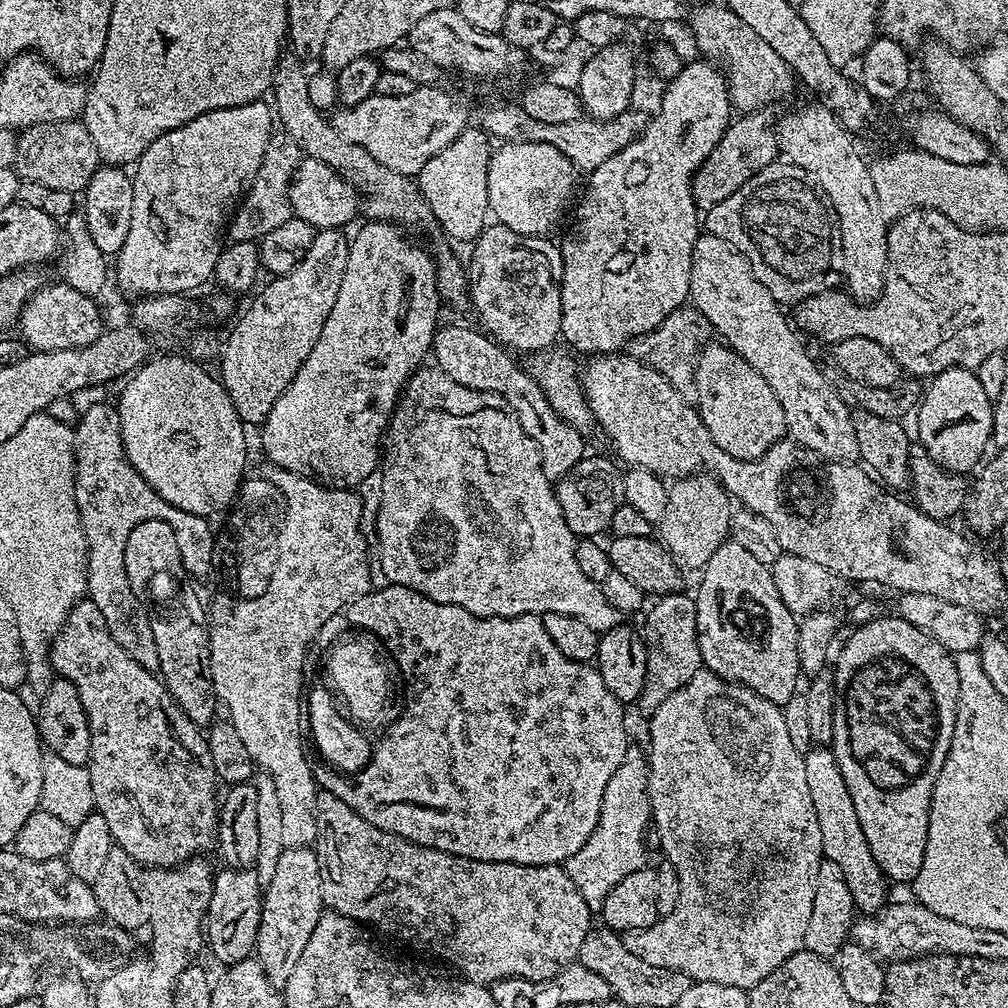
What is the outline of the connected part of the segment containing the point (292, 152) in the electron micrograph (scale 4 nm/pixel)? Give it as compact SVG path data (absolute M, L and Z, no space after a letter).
M277 131L268 139L266 154L262 154L262 166L258 166L258 174L249 183L227 225L226 232L232 240L259 241L261 236L270 234L274 226L282 226L282 222L293 219L292 207L288 201L288 187L301 159L298 142L294 142L294 138L290 138L287 132Z

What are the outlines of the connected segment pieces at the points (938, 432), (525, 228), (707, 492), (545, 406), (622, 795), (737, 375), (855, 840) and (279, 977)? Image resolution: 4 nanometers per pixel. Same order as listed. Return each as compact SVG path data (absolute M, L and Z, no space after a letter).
M951 368L939 372L931 377L929 384L932 385L923 389L914 412L916 432L920 435L917 436L918 443L947 472L968 474L972 467L975 469L985 459L984 451L990 448L994 402L986 398L982 382L978 382L975 371L970 368Z
M513 140L499 147L488 163L489 213L495 223L504 224L518 234L547 237L548 231L559 222L564 207L573 203L572 191L578 179L576 168L562 150L546 146L546 142Z
M683 476L669 487L666 514L662 514L662 522L658 525L658 539L681 569L703 569L714 550L718 550L718 546L729 539L733 511L733 498L712 476Z
M448 324L445 328L443 325L437 327L430 352L433 357L436 355L435 367L454 378L454 382L470 386L470 390L493 392L508 403L518 422L522 422L522 430L526 430L526 434L530 434L538 446L542 458L542 474L546 474L548 480L560 480L576 463L584 459L585 437L556 413L546 394L542 394L542 386L538 386L538 382L534 382L534 378L530 378L528 371L521 365L519 368L508 357L511 355L491 336L480 330L475 332L464 324Z
M630 746L626 750L626 758L622 758L622 766L614 770L614 778L606 782L606 794L602 794L602 808L598 818L598 826L594 826L594 834L586 838L586 846L578 850L563 867L578 886L578 894L586 898L586 906L599 910L606 894L626 878L635 868L641 867L640 860L646 853L646 833L650 828L650 805L648 802L648 758L643 747Z
M723 342L705 344L700 350L700 355L696 357L696 404L701 420L710 432L710 437L726 454L733 455L736 459L758 459L776 443L783 441L788 431L782 406L774 390L770 390L766 378L762 378L762 374L758 374L758 370L750 366L750 362L743 360Z
M816 746L805 755L804 761L810 799L814 801L814 814L818 814L818 830L822 830L824 859L838 862L842 878L846 878L846 886L850 886L857 913L875 914L885 907L890 884L878 862L874 862L874 854L870 854L868 839L862 834L862 822L858 822L858 810L854 810L850 790L846 790L846 778L842 778L842 770L838 770L836 755L831 747Z
M311 847L285 848L275 867L274 878L262 892L254 949L255 959L260 961L270 986L282 990L290 982L290 973L298 958L302 958L302 950L306 950L306 942L314 934L314 926L318 926L318 918L324 911L320 863L315 851Z

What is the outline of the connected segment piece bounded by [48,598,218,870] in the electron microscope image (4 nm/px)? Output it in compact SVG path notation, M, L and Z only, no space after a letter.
M85 598L73 606L68 615L68 621L62 626L58 635L52 639L52 649L48 651L48 659L52 661L53 673L59 679L74 682L74 690L78 690L78 698L82 700L82 710L86 712L86 722L90 728L90 758L86 767L90 774L90 786L94 786L95 811L100 812L102 818L106 818L106 826L110 826L113 845L126 850L126 854L130 854L130 858L144 870L174 868L204 854L208 847L211 849L216 839L216 821L218 819L216 787L218 787L218 781L214 762L210 758L208 741L202 735L198 725L190 722L190 718L186 718L186 714L182 714L182 710L172 701L172 696L166 690L164 681L160 679L159 675L138 666L138 662L134 662L134 658L130 658L130 654L126 654L126 650L122 650L122 646L118 646L118 642L114 642L114 634L110 634L110 626L106 626L106 618L102 618L102 610L98 610L98 606L93 600Z

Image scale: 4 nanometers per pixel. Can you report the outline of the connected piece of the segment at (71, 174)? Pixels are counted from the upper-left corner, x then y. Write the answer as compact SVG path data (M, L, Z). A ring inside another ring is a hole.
M80 120L35 124L23 129L16 142L14 169L21 181L42 182L42 186L50 186L54 190L83 193L101 164L98 146L94 146L90 130L86 130L86 126Z

